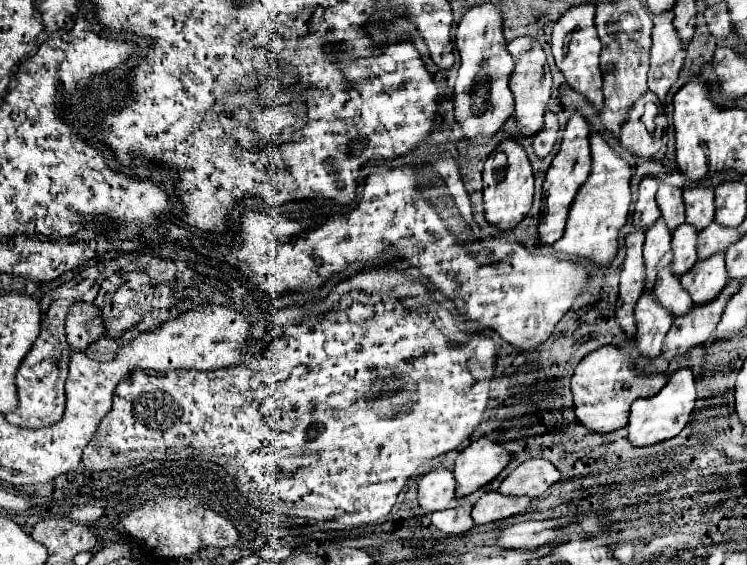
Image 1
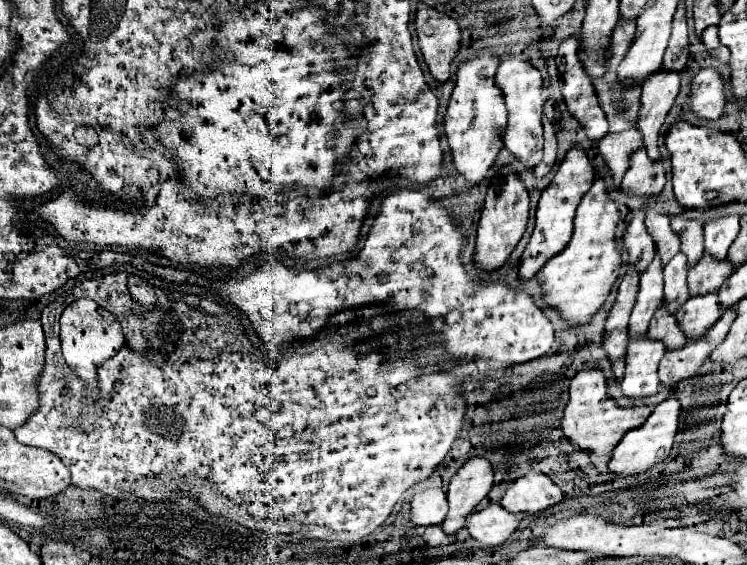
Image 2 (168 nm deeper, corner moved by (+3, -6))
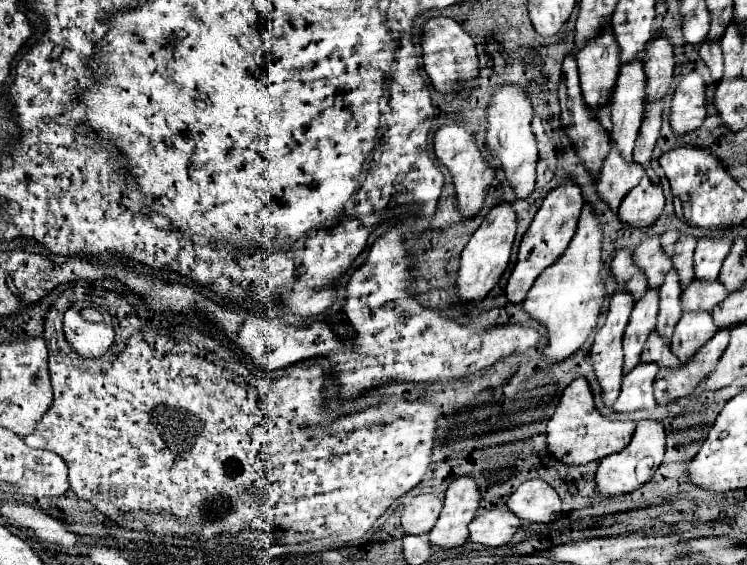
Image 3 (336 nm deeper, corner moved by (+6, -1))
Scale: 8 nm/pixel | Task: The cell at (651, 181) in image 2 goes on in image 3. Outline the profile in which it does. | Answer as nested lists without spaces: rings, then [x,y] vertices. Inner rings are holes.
[[[648,176],[640,180],[638,186],[634,186],[622,200],[618,216],[622,222],[628,222],[632,226],[644,228],[656,222],[664,208],[664,194],[658,184],[654,184]]]

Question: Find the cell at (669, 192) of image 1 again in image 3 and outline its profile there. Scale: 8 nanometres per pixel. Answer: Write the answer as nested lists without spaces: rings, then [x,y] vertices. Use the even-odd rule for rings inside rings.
[[[648,236],[640,242],[640,246],[634,250],[636,264],[646,270],[648,274],[648,286],[658,286],[664,282],[666,272],[672,268],[672,258],[664,252],[660,244],[660,236]]]

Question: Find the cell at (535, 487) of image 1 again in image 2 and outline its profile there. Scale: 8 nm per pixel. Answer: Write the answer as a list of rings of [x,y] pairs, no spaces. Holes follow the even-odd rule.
[[[529,473],[507,489],[501,505],[511,513],[541,513],[563,501],[561,489],[543,473]]]

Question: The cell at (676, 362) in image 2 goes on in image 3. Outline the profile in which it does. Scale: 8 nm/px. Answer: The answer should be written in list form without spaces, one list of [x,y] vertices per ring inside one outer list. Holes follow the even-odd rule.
[[[720,328],[688,362],[680,364],[678,368],[660,368],[654,380],[656,402],[666,404],[690,394],[694,386],[712,372],[712,366],[716,366],[716,358],[720,358],[726,346],[728,328]]]

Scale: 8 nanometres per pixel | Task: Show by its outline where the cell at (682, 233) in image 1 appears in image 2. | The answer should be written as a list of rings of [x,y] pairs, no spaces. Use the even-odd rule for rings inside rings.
[[[677,253],[667,267],[663,269],[665,275],[665,307],[675,313],[679,309],[679,303],[685,303],[689,299],[687,291],[687,259],[683,253]]]

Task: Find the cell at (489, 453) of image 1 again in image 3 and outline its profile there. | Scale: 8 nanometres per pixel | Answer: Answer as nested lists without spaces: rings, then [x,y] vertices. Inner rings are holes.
[[[458,476],[446,490],[442,514],[428,534],[428,540],[440,548],[454,548],[466,542],[468,522],[480,506],[480,490],[472,476]]]

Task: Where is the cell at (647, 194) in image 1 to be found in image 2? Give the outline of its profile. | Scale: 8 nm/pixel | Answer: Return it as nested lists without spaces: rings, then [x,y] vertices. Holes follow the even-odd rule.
[[[639,211],[629,223],[627,233],[623,237],[623,245],[627,249],[627,263],[633,265],[637,273],[643,273],[647,269],[647,263],[651,263],[651,257],[655,257],[655,243],[647,233],[643,219],[645,213]]]

